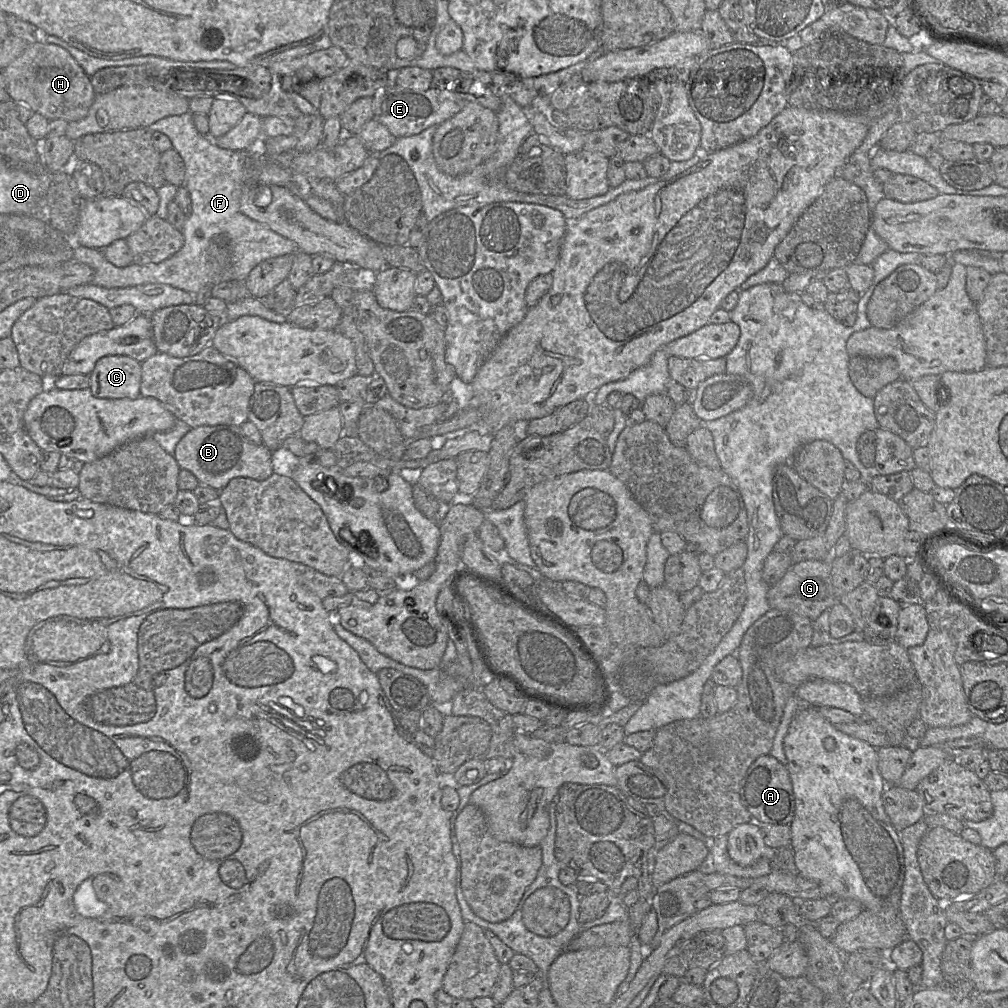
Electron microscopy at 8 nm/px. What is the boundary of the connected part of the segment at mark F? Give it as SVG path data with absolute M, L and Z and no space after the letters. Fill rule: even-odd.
M187 111L183 114L179 115L172 115L172 116L167 116L164 118L161 118L151 124L149 127L147 127L151 132L161 132L165 134L171 141L172 143L172 148L175 149L181 158L184 161L185 164L185 182L184 182L184 187L186 187L187 191L189 192L190 198L191 198L191 203L192 203L192 212L189 217L185 218L185 223L182 231L180 231L184 237L184 244L182 248L172 257L169 259L158 263L158 264L147 264L147 265L136 265L136 264L130 264L126 267L119 268L111 264L103 255L102 251L99 249L94 249L94 248L89 248L81 245L75 245L74 243L74 260L83 264L88 265L91 267L94 271L94 277L93 280L91 281L91 284L104 287L104 288L126 288L126 287L132 287L132 286L137 286L141 284L150 284L150 283L161 283L161 284L168 284L174 288L178 288L181 290L184 290L186 292L190 292L191 294L197 295L200 290L205 287L205 286L211 286L211 278L209 276L209 262L207 261L207 251L209 246L211 245L212 242L214 242L217 239L224 239L226 246L229 249L230 252L230 258L231 258L231 268L233 271L233 279L231 281L245 281L245 279L248 277L249 273L261 262L274 258L274 257L279 257L282 255L286 254L294 254L295 252L299 251L297 248L296 243L288 239L286 237L281 236L280 234L274 232L273 230L269 229L269 227L265 224L262 224L258 221L255 221L248 216L244 215L240 211L240 197L242 194L243 186L247 181L251 180L257 180L258 182L265 183L265 184L274 184L278 185L281 187L288 187L290 190L294 190L295 188L300 188L300 184L298 181L298 177L304 177L304 176L297 176L294 174L292 171L289 169L283 168L280 165L278 165L275 162L272 162L271 160L267 159L266 157L262 157L257 151L257 148L253 148L253 150L229 150L229 149L224 149L220 148L215 144L212 138L209 136L204 136L198 132L196 129L194 123L193 123L193 113L190 111Z

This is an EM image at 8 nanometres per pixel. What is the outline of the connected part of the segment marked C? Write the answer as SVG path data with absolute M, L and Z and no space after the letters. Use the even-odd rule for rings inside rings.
M124 355L99 359L89 375L89 389L96 398L136 399L140 396L141 363Z

